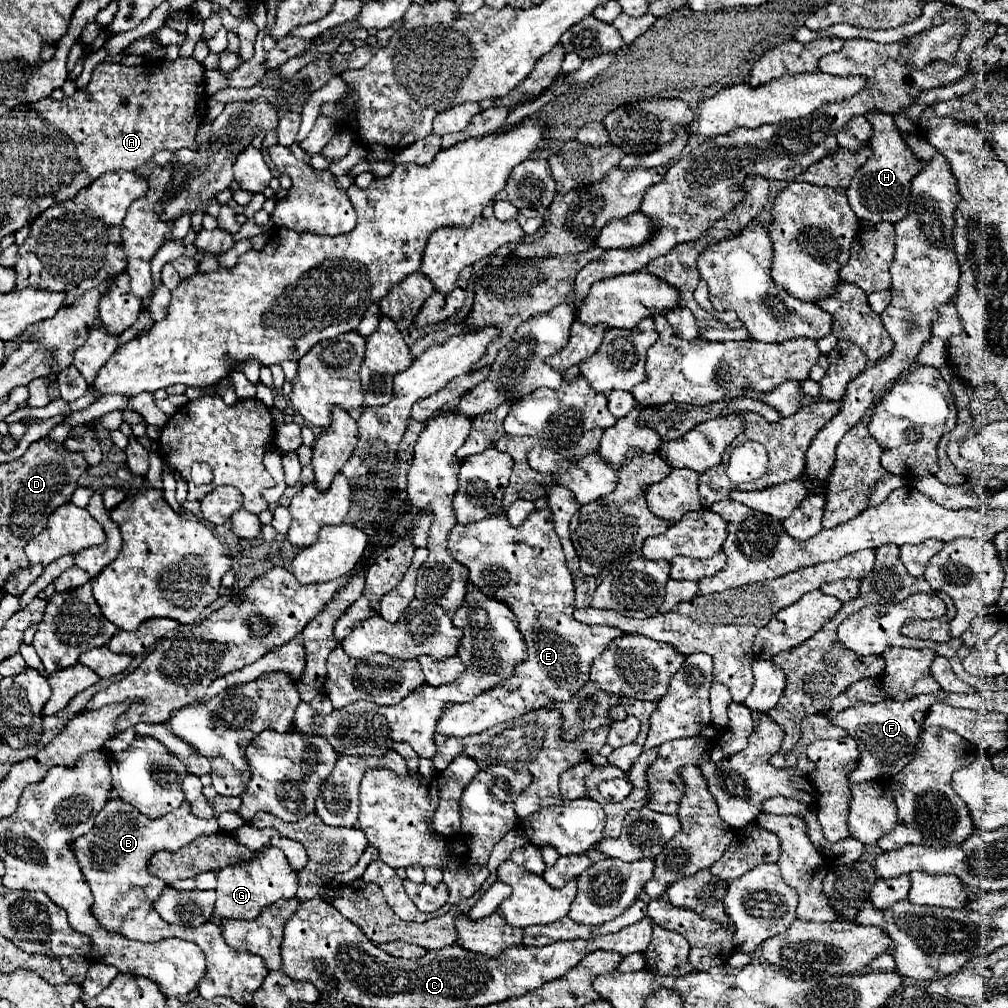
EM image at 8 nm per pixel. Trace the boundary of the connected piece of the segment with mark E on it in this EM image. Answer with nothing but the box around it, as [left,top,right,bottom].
[437,509,623,737]

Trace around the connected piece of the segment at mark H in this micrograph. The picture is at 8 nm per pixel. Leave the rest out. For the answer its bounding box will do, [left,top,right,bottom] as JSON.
[847,113,923,223]

